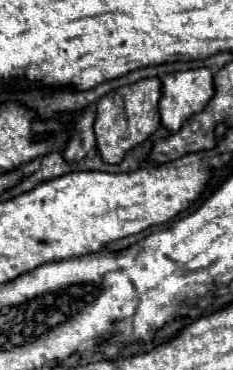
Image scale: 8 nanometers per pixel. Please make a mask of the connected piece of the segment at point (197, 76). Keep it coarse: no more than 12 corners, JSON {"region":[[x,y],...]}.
{"region":[[209,67],[163,77],[161,123],[177,133],[215,93]]}

